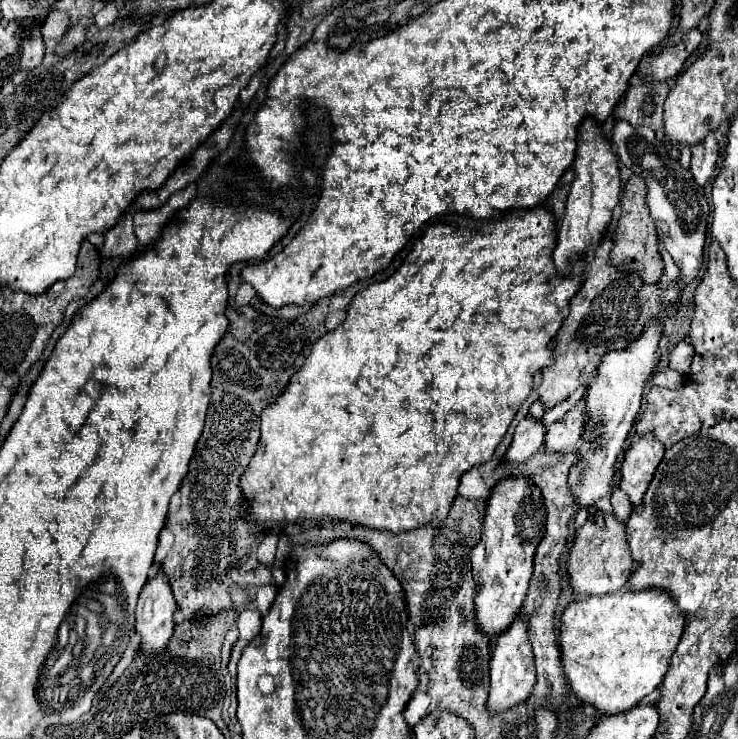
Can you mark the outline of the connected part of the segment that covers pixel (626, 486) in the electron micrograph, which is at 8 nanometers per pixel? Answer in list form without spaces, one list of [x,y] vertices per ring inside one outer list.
[[[645,433],[637,443],[633,443],[627,453],[621,467],[621,489],[629,495],[633,507],[637,507],[653,479],[653,473],[657,465],[661,463],[665,453],[663,443],[653,433]]]

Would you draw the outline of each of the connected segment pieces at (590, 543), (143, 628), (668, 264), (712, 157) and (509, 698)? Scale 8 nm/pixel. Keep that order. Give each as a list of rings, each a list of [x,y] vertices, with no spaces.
[[[603,513],[603,521],[605,521],[605,527],[599,527],[595,521],[595,515],[591,515],[585,521],[585,525],[577,529],[577,539],[567,561],[569,583],[577,597],[607,595],[607,593],[621,591],[627,585],[629,575],[639,567],[639,563],[631,557],[631,551],[627,545],[625,523],[617,521],[613,513]]]
[[[157,571],[147,579],[135,611],[135,629],[141,635],[141,645],[147,653],[165,651],[165,645],[171,639],[175,627],[175,609],[177,603],[169,579],[163,571]]]
[[[661,243],[661,255],[663,255],[663,261],[665,261],[665,279],[669,281],[669,283],[679,283],[681,281],[681,271],[679,271],[679,267],[673,263],[673,259],[671,259],[671,255],[667,253],[667,249],[663,247],[663,243]]]
[[[711,131],[699,145],[691,147],[691,173],[699,185],[705,185],[707,179],[715,171],[715,163],[719,157],[719,145],[715,141],[715,133]]]
[[[521,609],[517,619],[503,631],[503,635],[497,637],[497,643],[493,647],[493,657],[491,657],[491,691],[489,691],[489,709],[495,713],[509,711],[513,705],[525,701],[533,687],[535,687],[535,661],[533,661],[533,651],[531,643],[527,637],[529,631],[529,621],[527,613]]]

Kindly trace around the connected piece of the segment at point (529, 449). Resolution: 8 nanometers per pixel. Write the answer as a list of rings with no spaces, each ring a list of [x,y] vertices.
[[[527,415],[517,425],[515,435],[513,435],[513,443],[511,443],[505,459],[507,461],[515,461],[515,463],[527,461],[543,445],[545,431],[547,429],[545,429],[545,425],[539,419],[535,419],[533,415]]]

